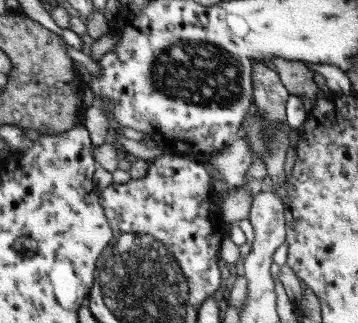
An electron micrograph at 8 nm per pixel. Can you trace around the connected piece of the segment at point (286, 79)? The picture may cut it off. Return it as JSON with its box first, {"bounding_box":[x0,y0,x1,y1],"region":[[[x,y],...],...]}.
{"bounding_box":[270,58,319,104],"region":[[[273,58],[270,61],[274,65],[279,81],[289,95],[298,98],[304,104],[316,100],[319,89],[312,78],[313,74],[302,62],[290,62],[279,58]]]}

